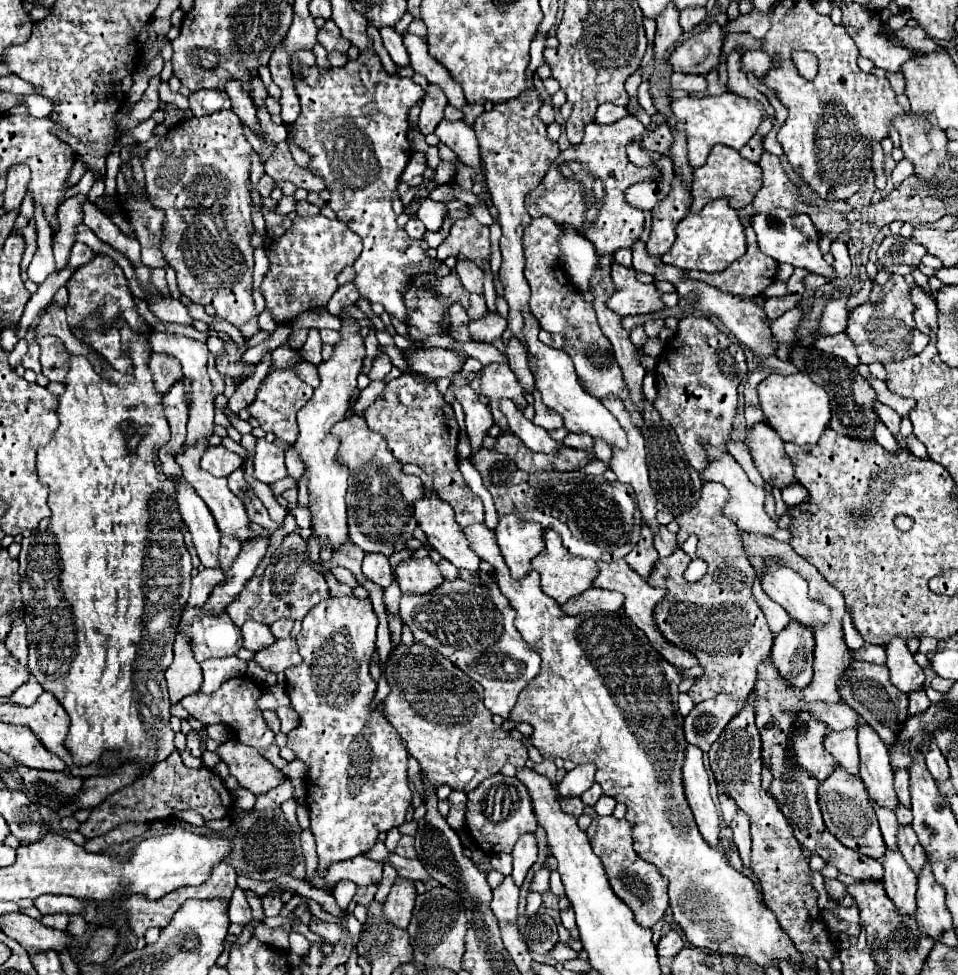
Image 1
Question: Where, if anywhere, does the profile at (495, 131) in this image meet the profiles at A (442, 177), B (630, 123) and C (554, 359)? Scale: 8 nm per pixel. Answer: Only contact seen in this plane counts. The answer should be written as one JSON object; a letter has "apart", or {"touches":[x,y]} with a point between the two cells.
{"A":"apart","B":{"touches":[536,185]},"C":{"touches":[526,336]}}

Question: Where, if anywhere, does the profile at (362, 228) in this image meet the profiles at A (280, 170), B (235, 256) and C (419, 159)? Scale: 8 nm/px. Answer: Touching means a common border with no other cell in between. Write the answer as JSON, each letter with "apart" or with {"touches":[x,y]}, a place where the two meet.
{"A":{"touches":[317,175]},"B":"apart","C":{"touches":[406,165]}}

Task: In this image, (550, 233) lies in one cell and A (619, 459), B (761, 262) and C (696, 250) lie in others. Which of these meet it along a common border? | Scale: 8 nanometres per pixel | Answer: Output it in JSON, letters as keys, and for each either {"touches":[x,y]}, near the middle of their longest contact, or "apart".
{"A":{"touches":[611,399]},"B":"apart","C":"apart"}

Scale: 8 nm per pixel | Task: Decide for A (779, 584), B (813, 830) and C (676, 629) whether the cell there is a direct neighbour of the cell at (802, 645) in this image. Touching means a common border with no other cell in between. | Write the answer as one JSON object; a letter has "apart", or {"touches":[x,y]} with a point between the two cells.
{"A":{"touches":[801,624]},"B":{"touches":[782,677]},"C":{"touches":[771,646]}}

